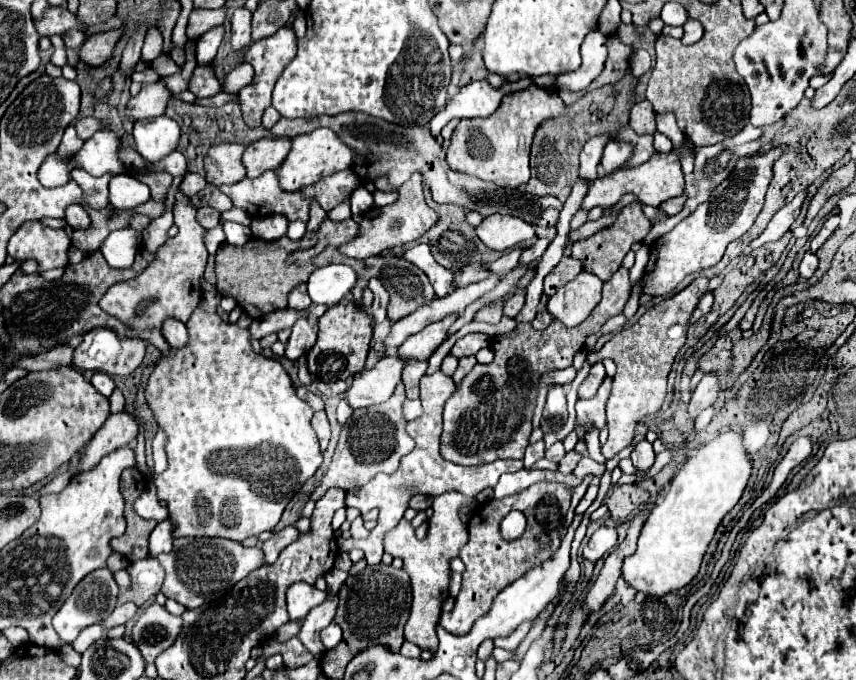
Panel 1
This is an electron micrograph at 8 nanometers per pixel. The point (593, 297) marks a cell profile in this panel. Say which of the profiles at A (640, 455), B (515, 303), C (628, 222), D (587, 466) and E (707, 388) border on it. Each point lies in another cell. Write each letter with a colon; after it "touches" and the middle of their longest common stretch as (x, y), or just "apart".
A: apart
B: apart
C: touches (594, 275)
D: apart
E: apart

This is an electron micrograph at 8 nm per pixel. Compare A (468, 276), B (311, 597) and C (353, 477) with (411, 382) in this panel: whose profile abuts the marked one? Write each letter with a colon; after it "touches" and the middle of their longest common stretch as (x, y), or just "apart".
A: apart
B: apart
C: touches (404, 388)

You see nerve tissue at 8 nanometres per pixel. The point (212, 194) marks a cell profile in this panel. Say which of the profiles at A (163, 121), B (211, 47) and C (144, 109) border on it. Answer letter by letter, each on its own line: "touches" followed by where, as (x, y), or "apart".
A: apart
B: apart
C: apart

